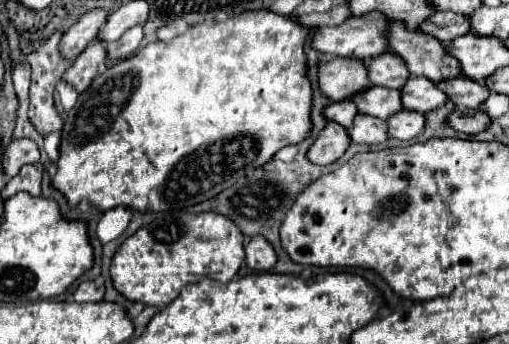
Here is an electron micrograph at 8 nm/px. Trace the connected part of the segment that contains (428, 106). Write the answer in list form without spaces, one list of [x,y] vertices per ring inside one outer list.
[[[424,77],[406,79],[406,83],[400,89],[400,99],[404,109],[416,111],[420,115],[438,109],[440,105],[446,103],[446,95],[440,93],[440,89]]]

